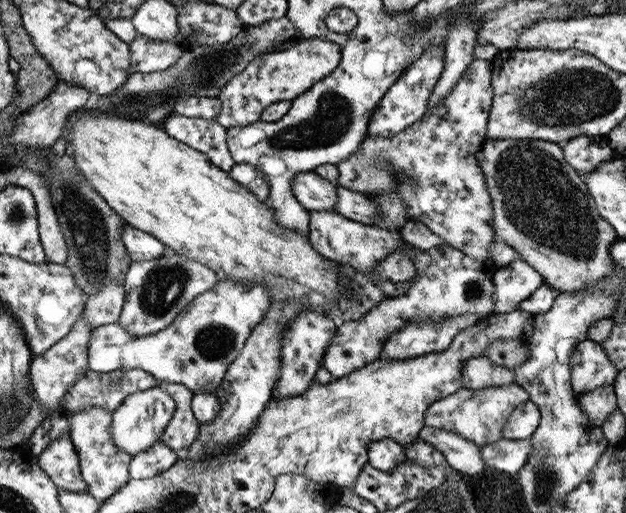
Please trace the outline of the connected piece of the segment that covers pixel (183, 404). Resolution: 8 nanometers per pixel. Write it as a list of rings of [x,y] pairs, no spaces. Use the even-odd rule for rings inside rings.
[[[159,381],[156,388],[169,392],[177,403],[176,412],[173,413],[172,420],[168,422],[159,442],[181,454],[196,441],[200,434],[201,422],[194,417],[192,411],[194,393],[185,386]]]

